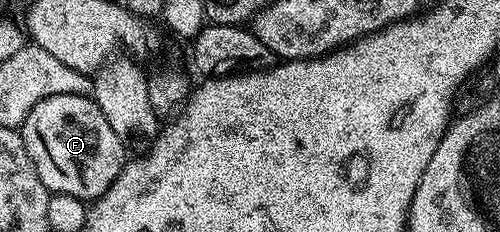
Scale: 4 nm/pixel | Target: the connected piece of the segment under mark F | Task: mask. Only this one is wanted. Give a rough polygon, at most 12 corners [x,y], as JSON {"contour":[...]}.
{"contour":[[93,98],[42,99],[18,126],[49,194],[91,203],[126,164]]}

